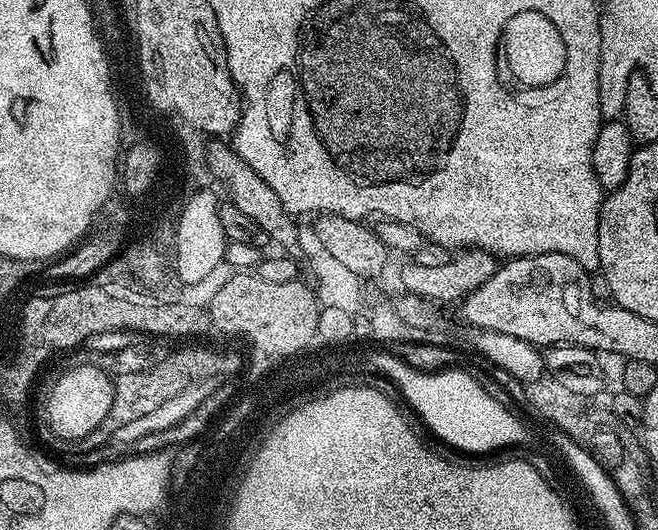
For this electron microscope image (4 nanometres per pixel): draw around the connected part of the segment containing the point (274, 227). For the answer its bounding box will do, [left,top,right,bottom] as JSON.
[206,139,300,250]

